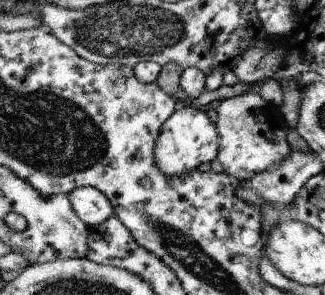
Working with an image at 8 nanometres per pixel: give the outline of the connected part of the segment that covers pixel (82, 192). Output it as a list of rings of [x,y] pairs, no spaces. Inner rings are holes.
[[[91,186],[78,187],[67,194],[75,213],[88,227],[102,224],[115,215],[113,202],[100,189]]]

